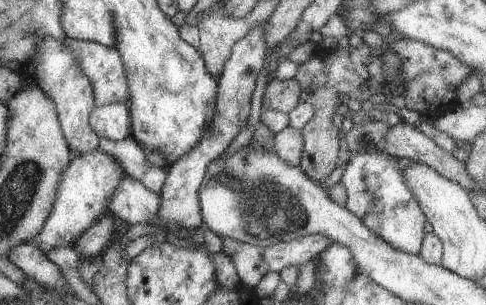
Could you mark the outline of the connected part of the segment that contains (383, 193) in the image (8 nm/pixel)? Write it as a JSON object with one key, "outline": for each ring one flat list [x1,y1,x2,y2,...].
{"outline":[[384,150,349,156,339,179,346,191,345,207,395,250,419,255,422,241,425,240,422,232,425,213,420,212,420,204,416,204,416,196,406,186,404,170,396,168,396,160]]}

